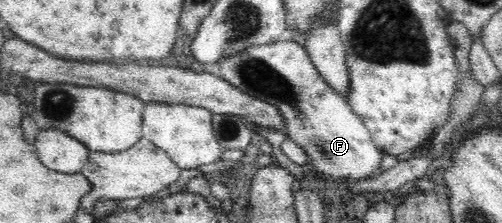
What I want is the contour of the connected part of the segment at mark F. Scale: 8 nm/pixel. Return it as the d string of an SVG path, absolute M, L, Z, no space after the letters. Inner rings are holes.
M286 37L268 45L251 45L241 52L220 58L219 62L209 69L253 98L275 105L285 117L288 137L304 149L308 155L308 167L320 173L324 179L356 182L382 173L380 167L384 153L375 146L366 124L354 113L349 102L326 83L307 54L307 50L297 42Z

